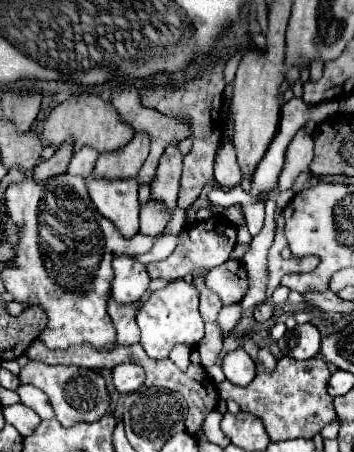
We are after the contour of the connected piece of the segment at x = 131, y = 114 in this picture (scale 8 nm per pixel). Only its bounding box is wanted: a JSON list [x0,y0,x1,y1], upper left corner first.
[111,84,191,184]

